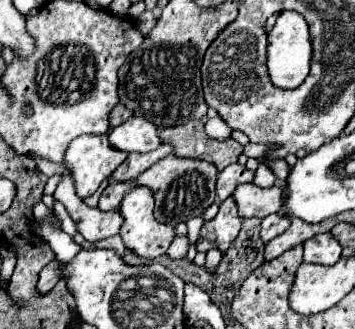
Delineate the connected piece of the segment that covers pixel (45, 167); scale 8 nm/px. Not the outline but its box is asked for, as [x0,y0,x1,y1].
[33,157,65,177]

